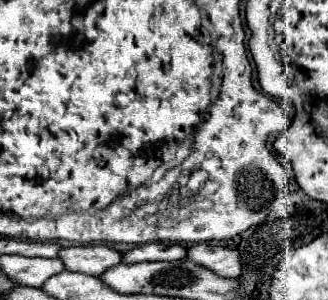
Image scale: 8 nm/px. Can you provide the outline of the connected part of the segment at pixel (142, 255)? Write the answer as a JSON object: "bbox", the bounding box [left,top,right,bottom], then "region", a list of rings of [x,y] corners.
{"bbox":[123,243,187,263],"region":[[[147,243],[133,247],[123,253],[123,263],[141,263],[141,261],[179,261],[187,257],[187,247],[171,243]]]}

